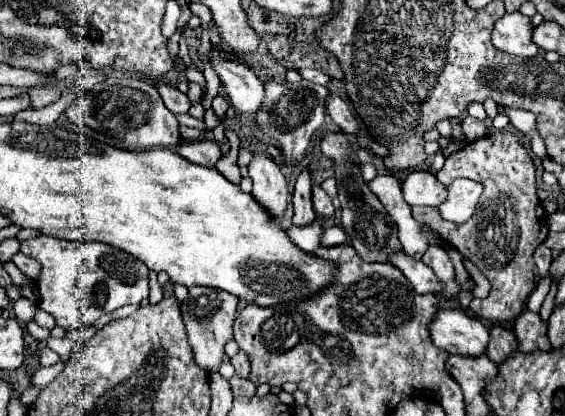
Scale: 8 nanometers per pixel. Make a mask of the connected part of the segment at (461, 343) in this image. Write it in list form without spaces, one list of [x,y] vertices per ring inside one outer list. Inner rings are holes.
[[[440,309],[428,323],[436,347],[456,355],[482,355],[488,345],[488,327],[462,309]]]

